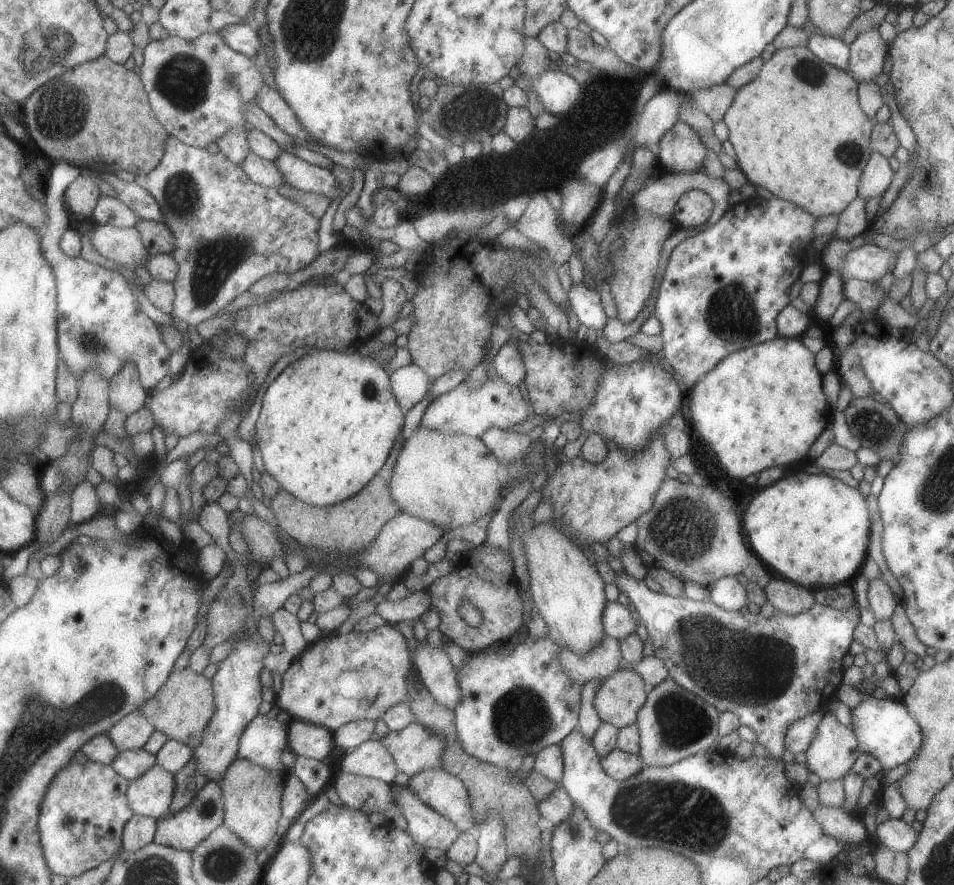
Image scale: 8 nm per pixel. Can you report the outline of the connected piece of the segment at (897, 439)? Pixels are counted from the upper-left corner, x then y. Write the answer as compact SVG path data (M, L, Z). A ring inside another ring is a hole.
M853 397L843 414L845 414L845 422L849 426L849 432L859 440L861 447L872 448L879 455L879 460L897 462L899 446L901 446L906 427L889 405L878 402L872 397Z

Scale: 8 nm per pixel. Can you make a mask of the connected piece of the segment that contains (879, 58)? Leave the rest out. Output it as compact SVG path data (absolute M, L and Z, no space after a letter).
M871 28L867 32L861 32L853 42L849 45L849 68L848 72L852 77L859 82L874 82L875 76L881 74L881 68L883 68L883 60L887 56L888 44L879 36L877 28Z

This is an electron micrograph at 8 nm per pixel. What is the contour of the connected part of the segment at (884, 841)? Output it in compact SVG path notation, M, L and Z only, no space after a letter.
M888 818L875 825L872 840L894 851L907 852L917 838L918 833L901 818Z

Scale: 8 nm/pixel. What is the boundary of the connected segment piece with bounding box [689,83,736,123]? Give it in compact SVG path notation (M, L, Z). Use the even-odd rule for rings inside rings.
M725 83L689 93L692 103L702 110L713 123L722 120L733 102L736 91Z

